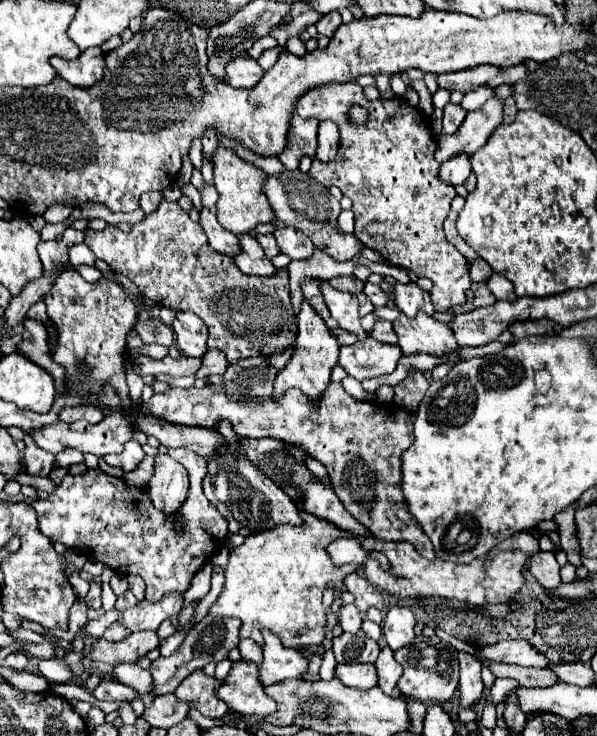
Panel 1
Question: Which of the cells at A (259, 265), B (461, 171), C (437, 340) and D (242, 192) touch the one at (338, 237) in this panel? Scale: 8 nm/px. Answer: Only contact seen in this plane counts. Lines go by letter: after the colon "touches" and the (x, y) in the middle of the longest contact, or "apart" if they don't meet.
A: apart
B: apart
C: apart
D: touches (268, 199)

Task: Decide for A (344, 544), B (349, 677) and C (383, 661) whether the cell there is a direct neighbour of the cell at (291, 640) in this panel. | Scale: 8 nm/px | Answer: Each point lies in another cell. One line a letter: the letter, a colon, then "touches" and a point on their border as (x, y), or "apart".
A: touches (330, 557)
B: apart
C: apart

